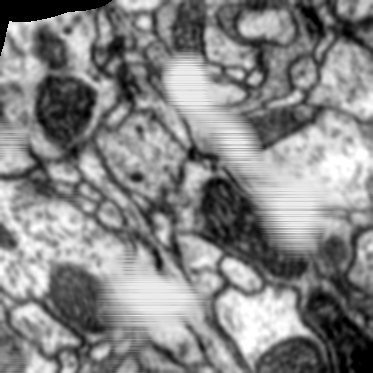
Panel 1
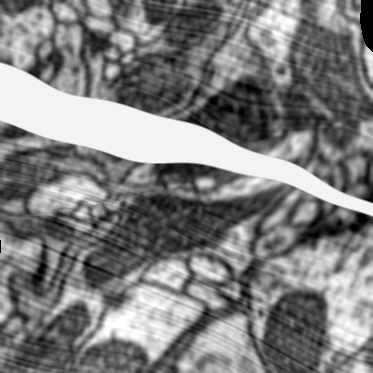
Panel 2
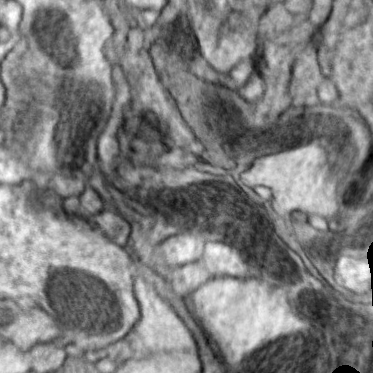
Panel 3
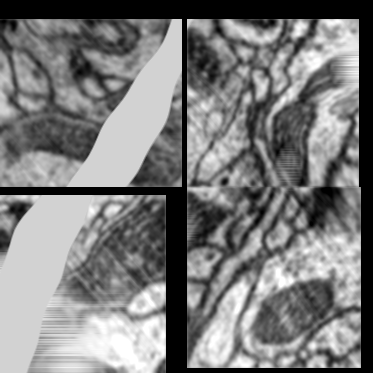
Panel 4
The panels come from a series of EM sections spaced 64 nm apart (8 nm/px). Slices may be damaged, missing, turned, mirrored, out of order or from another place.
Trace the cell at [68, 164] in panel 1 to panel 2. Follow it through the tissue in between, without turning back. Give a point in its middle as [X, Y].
[356, 169]

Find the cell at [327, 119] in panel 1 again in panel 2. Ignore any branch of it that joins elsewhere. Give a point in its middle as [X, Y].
[63, 195]

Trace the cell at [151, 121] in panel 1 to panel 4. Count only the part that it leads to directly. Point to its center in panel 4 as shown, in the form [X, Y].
[246, 181]

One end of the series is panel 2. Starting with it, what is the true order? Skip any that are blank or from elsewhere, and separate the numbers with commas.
2, 3, 4, 1

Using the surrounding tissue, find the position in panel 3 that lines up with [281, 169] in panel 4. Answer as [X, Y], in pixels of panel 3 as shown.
[92, 139]

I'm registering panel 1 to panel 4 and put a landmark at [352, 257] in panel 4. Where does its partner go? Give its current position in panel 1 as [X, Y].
[29, 234]

